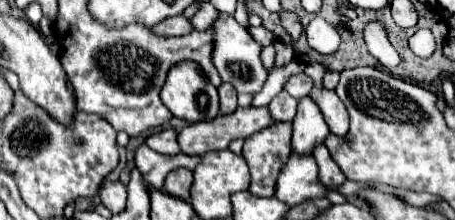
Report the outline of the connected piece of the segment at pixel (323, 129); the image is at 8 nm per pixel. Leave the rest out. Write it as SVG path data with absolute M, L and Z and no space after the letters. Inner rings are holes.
M311 97L301 99L297 115L293 119L293 139L291 139L293 153L313 155L315 147L323 145L327 135L329 135L329 127L319 107L311 101Z

